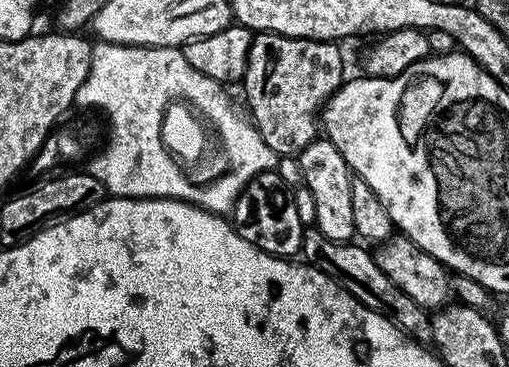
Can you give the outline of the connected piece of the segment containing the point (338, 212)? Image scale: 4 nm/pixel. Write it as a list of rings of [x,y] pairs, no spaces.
[[[324,137],[314,139],[299,156],[301,162],[300,182],[311,189],[311,197],[315,197],[315,225],[323,233],[323,237],[331,237],[331,241],[348,243],[356,236],[355,221],[351,218],[351,185],[354,176],[347,161],[343,161],[343,153],[335,149],[332,141]]]

